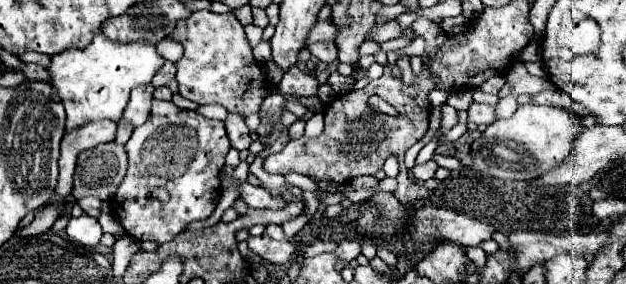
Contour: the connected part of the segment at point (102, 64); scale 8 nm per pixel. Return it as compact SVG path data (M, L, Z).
M97 34L93 36L93 42L83 48L83 50L65 50L57 56L51 56L51 64L47 66L49 72L49 84L57 90L59 100L65 106L67 122L65 122L65 132L71 132L75 128L85 126L87 122L95 120L113 120L117 122L123 116L123 110L129 102L129 92L135 86L141 84L151 84L155 72L165 64L165 60L157 54L155 46L145 44L145 42L131 42L131 44L117 44L111 40L105 40L105 36Z

